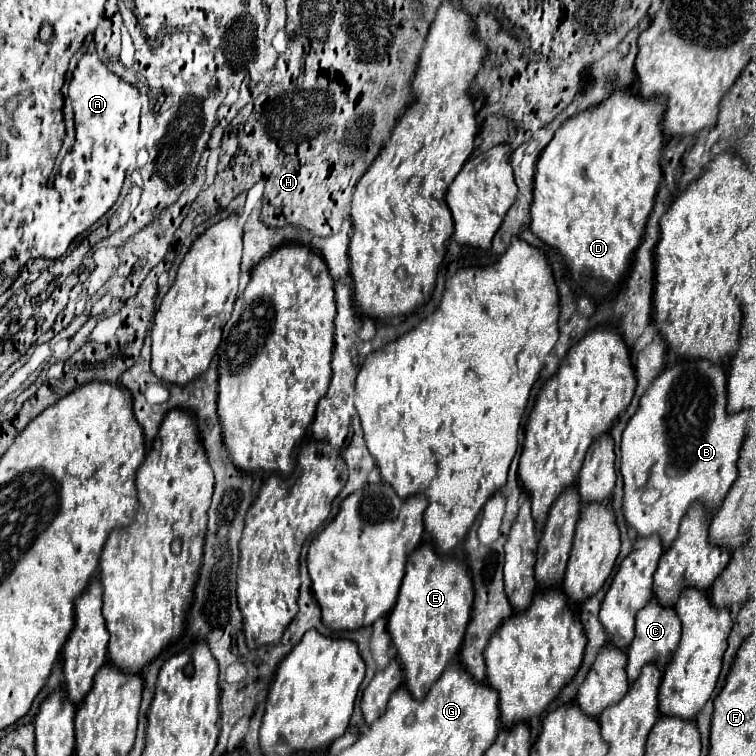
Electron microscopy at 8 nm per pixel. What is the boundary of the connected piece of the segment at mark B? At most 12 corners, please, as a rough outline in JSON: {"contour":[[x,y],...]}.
{"contour":[[678,360],[622,434],[622,512],[672,544],[738,478],[749,411]]}

